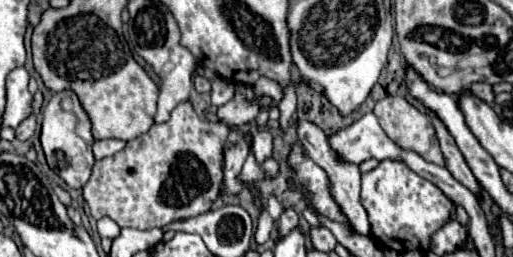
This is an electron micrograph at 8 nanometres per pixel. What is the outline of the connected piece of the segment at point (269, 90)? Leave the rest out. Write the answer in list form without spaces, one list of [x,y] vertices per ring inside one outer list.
[[[259,78],[255,84],[253,84],[253,90],[257,92],[257,94],[265,94],[265,96],[269,96],[273,102],[279,102],[281,100],[281,86],[275,82],[275,80],[271,80],[271,78]]]

